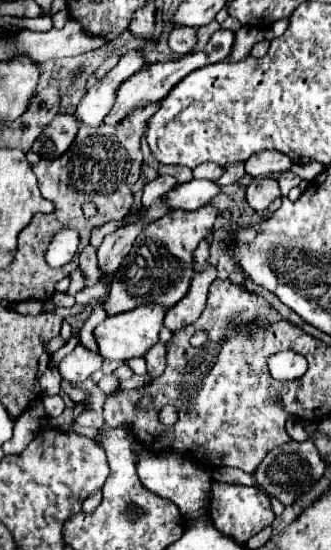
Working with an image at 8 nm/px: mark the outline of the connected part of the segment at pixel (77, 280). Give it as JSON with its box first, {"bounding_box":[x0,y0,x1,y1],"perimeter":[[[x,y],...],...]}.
{"bounding_box":[65,269,85,295],"perimeter":[[[75,269],[73,273],[71,273],[71,285],[69,285],[69,289],[65,291],[65,293],[69,293],[69,295],[75,295],[79,289],[83,289],[85,287],[85,279],[83,279],[83,273],[79,271],[79,269]]]}

